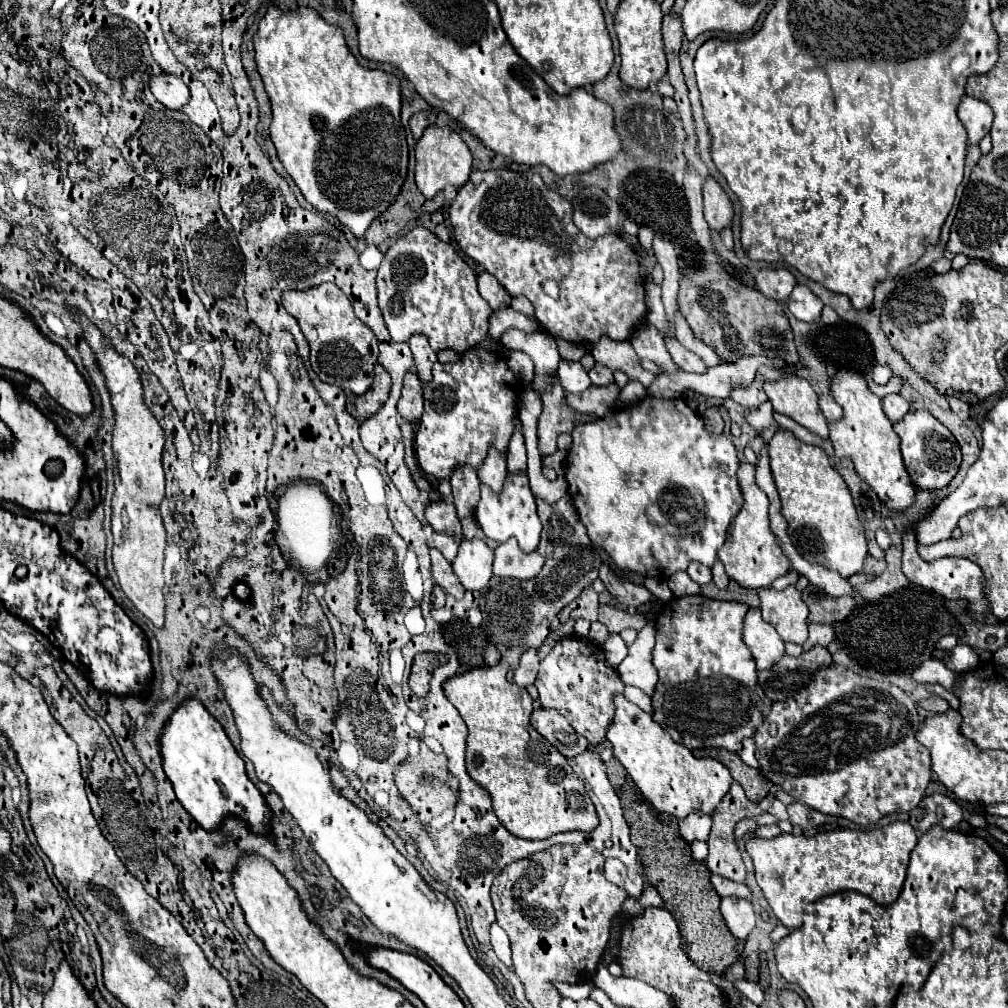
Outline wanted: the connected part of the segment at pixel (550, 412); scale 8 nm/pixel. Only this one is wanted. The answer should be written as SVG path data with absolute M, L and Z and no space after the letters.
M556 382L552 392L544 394L544 410L538 418L538 448L540 454L552 454L556 450L556 438L562 432L572 432L576 426L594 422L595 414L583 414L568 406L566 392Z

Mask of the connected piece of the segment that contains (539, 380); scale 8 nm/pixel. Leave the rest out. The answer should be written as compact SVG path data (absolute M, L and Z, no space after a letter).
M506 330L500 342L508 350L520 350L532 358L534 362L532 388L538 396L552 388L552 384L556 382L556 364L560 362L556 340L552 336L548 336L546 332L526 334L520 330Z

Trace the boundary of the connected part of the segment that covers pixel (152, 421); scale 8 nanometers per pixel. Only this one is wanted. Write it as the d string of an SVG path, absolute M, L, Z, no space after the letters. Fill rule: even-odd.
M76 312L76 320L84 326L84 338L96 352L96 360L106 376L106 384L112 394L112 406L116 412L116 424L112 434L114 458L116 458L116 492L112 498L112 534L114 534L114 570L120 580L122 592L132 600L140 614L144 614L154 626L164 628L164 548L166 530L160 516L160 502L164 498L164 470L162 448L164 432L144 402L142 380L128 358L122 358L100 334L100 330ZM126 526L124 542L122 530Z

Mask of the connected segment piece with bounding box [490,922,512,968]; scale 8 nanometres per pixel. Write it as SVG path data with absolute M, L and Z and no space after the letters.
M496 922L490 924L490 942L492 942L492 950L496 952L496 956L498 956L498 958L508 966L508 968L512 968L508 936L502 932L502 928L500 928Z

